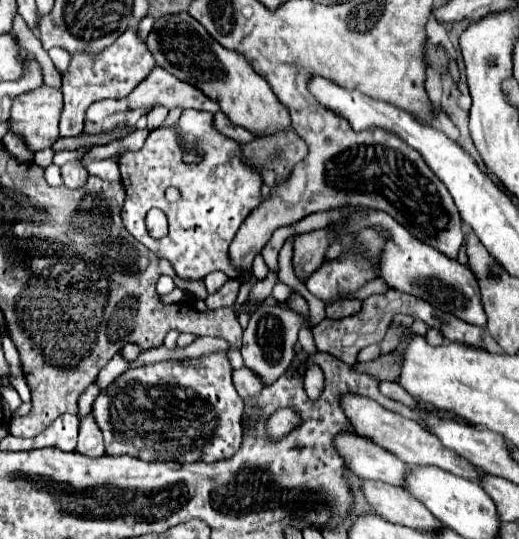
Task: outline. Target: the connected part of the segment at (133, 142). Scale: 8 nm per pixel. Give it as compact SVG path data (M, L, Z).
M135 129L135 133L123 137L123 139L115 141L115 143L109 143L109 145L105 145L105 147L101 147L101 149L95 149L95 147L89 149L89 151L85 153L85 157L81 159L81 163L87 165L87 163L91 163L91 161L107 159L107 157L111 157L111 155L119 155L125 153L125 151L139 151L143 147L147 135L149 135L149 129L143 129L143 131Z

